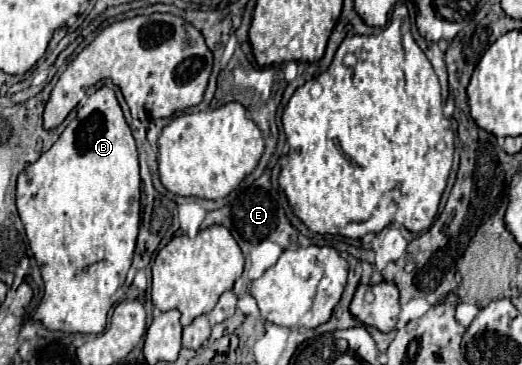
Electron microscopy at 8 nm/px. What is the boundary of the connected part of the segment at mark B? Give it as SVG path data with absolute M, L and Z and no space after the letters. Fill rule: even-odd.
M102 86L78 110L60 138L16 180L16 206L32 254L42 272L44 298L34 314L48 330L102 334L112 296L126 280L140 228L140 166L130 126L112 88Z

